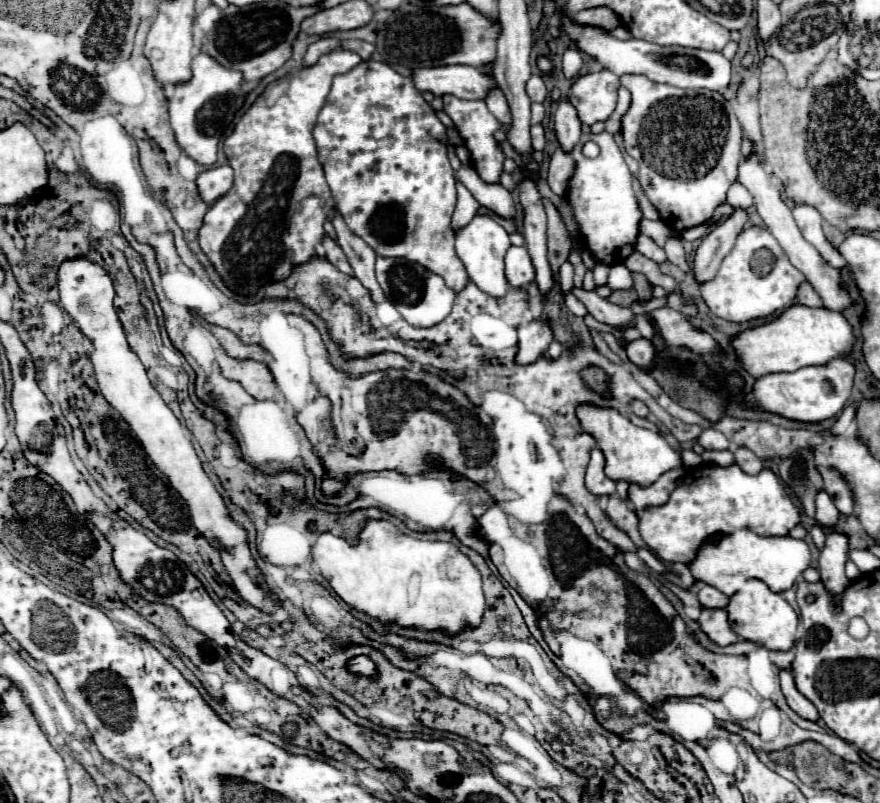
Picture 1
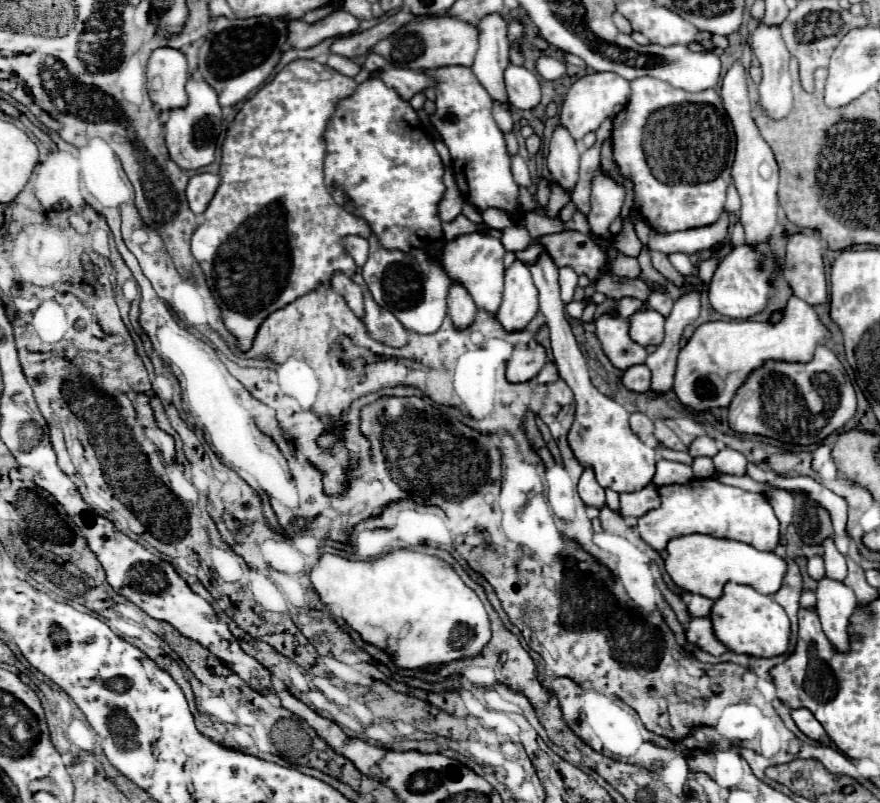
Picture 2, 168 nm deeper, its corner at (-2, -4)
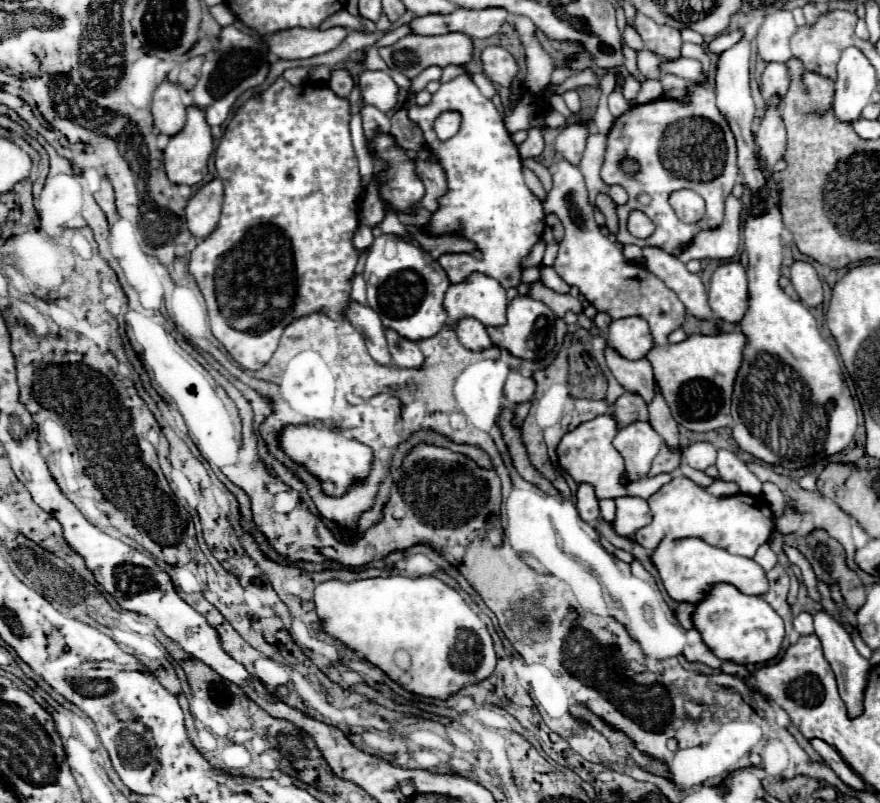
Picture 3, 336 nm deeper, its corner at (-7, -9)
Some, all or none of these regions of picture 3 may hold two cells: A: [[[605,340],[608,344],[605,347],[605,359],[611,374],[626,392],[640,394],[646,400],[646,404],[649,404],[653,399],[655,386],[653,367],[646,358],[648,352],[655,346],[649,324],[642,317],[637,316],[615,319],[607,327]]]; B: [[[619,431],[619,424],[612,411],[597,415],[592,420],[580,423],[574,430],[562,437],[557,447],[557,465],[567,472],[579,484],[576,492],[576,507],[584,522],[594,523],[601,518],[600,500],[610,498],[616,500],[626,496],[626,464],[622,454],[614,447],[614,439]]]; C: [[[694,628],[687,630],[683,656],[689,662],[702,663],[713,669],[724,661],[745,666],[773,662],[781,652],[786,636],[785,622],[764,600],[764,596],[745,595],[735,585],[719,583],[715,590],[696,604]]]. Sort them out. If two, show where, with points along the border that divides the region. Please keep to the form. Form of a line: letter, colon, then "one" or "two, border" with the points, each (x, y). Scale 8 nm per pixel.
A: two, border (608, 345), (614, 347), (626, 358), (645, 358)
B: two, border (579, 484), (581, 482), (588, 482), (593, 487), (599, 500)
C: two, border (694, 627), (707, 646), (723, 661)

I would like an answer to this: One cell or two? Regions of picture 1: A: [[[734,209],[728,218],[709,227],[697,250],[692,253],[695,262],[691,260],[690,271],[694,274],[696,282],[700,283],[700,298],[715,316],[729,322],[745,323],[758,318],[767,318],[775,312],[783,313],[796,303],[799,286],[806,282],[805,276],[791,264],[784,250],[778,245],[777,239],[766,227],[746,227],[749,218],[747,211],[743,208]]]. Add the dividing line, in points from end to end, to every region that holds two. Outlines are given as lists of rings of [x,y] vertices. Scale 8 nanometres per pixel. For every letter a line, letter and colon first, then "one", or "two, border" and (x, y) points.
A: two, border (745, 226), (736, 236), (732, 248), (722, 258), (716, 274), (700, 283)

